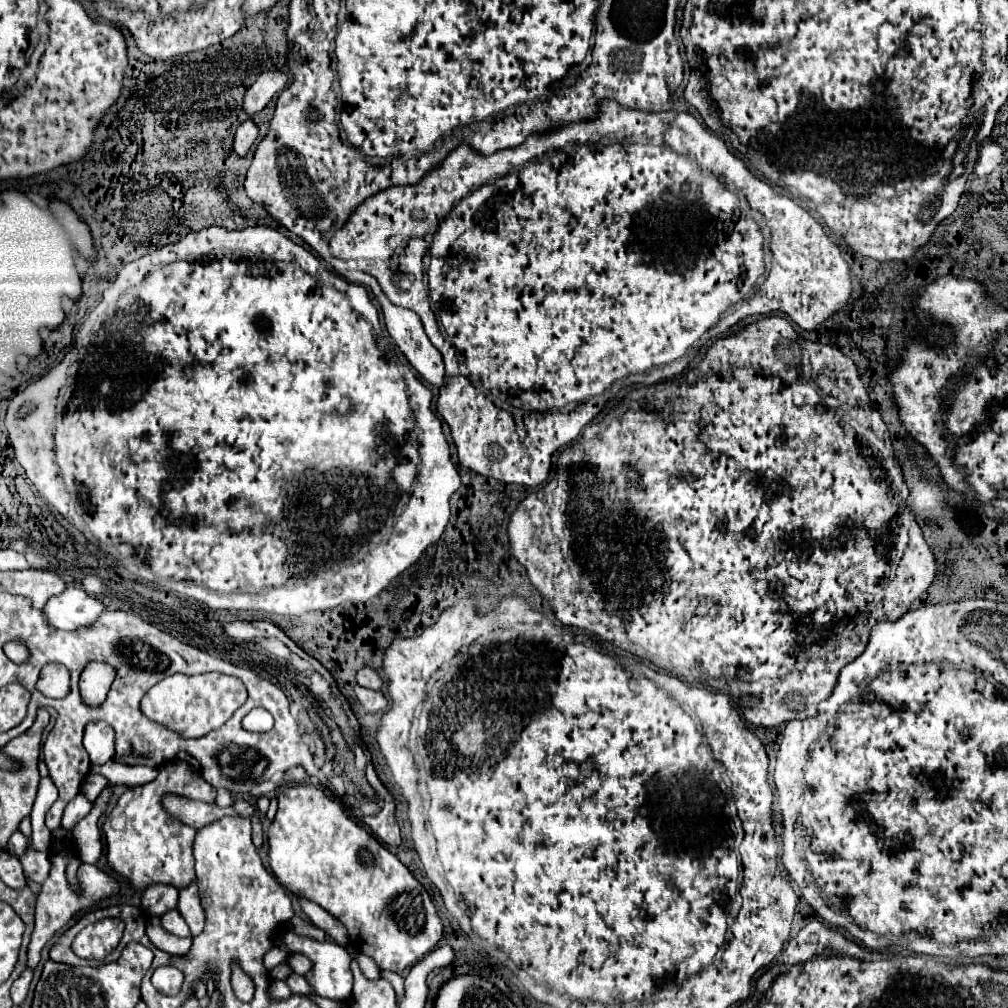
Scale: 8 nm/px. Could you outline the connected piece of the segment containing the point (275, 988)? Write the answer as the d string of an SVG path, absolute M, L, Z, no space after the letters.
M274 980L272 986L270 986L270 994L272 994L272 998L280 998L280 1000L284 1000L284 998L288 998L290 988L288 988L286 982L282 982L282 980Z

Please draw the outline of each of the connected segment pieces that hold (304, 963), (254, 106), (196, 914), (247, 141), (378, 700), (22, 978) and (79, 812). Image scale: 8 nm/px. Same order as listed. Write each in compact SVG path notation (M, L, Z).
M302 954L290 956L290 958L288 958L288 964L292 966L292 970L294 970L296 974L302 974L302 976L312 970L312 960L306 958L306 956L302 956Z
M276 68L262 72L244 96L244 110L248 114L260 112L280 90L286 88L286 84L288 84L288 76L284 72L280 72Z
M196 882L190 888L184 888L180 892L180 902L178 902L178 910L184 916L186 924L192 930L192 936L200 934L204 928L204 908L200 904L200 896L198 896L198 886Z
M252 118L244 120L238 130L236 130L236 138L234 138L234 150L238 156L246 156L248 150L252 148L254 140L258 138L258 126Z
M356 686L356 698L358 702L364 706L366 712L384 712L386 706L388 706L388 700L382 692L376 692L376 690L368 690L368 688L362 688L362 686Z
M26 968L26 970L14 980L14 984L12 984L12 988L10 988L10 996L12 996L12 1002L14 1002L16 1006L20 1006L20 1004L24 1002L26 994L28 994L30 982L32 982L32 970L30 970L30 968Z
M78 794L72 802L68 802L68 806L66 806L66 810L64 810L62 828L66 828L66 830L74 828L74 824L76 824L78 820L82 820L82 818L90 812L90 808L92 808L92 802L90 802L84 794Z

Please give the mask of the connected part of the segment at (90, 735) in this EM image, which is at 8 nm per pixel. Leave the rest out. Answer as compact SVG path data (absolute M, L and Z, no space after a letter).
M88 722L84 730L84 748L92 764L104 764L114 758L114 728L108 722Z

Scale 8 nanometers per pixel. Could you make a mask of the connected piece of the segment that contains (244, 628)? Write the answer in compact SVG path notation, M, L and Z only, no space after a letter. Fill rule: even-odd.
M232 622L232 624L226 626L226 634L230 634L232 638L238 638L240 642L254 642L256 638L278 638L278 640L282 640L294 654L298 654L300 658L308 660L326 680L330 680L330 684L336 684L334 678L332 678L332 674L330 674L324 666L320 666L312 656L308 656L304 650L300 650L300 648L298 648L278 626L274 626L272 622Z

